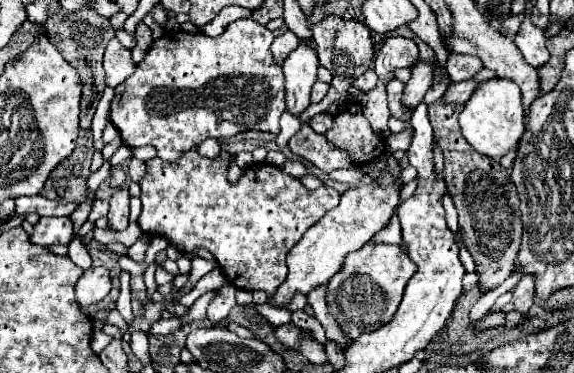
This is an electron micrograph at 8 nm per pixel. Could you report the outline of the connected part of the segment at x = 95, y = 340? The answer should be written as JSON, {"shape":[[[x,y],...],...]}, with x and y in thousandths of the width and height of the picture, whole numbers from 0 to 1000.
{"shape":[[[162,887],[159,914],[160,938],[167,952],[172,952],[195,909],[195,901],[183,895],[179,887]]]}

